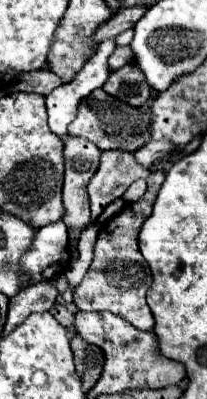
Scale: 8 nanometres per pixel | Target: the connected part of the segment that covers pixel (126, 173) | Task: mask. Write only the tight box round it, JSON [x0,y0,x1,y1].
[85,150,151,228]

